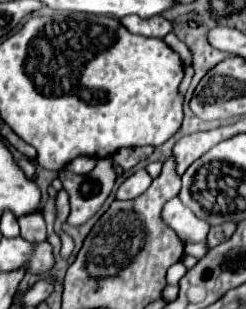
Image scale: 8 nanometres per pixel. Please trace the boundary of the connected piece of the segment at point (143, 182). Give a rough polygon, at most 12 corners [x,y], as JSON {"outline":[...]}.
{"outline":[[136,169],[116,191],[126,201],[142,195],[152,183],[148,171]]}

